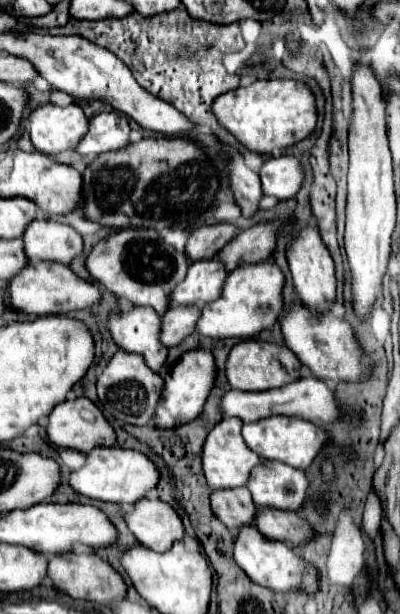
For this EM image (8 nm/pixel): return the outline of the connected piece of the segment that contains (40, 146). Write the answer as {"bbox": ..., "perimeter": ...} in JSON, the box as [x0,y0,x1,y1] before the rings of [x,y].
{"bbox":[29,104,89,154],"perimeter":[[[41,104],[29,116],[29,136],[33,146],[43,154],[73,150],[87,134],[89,120],[77,104],[55,106]]]}

